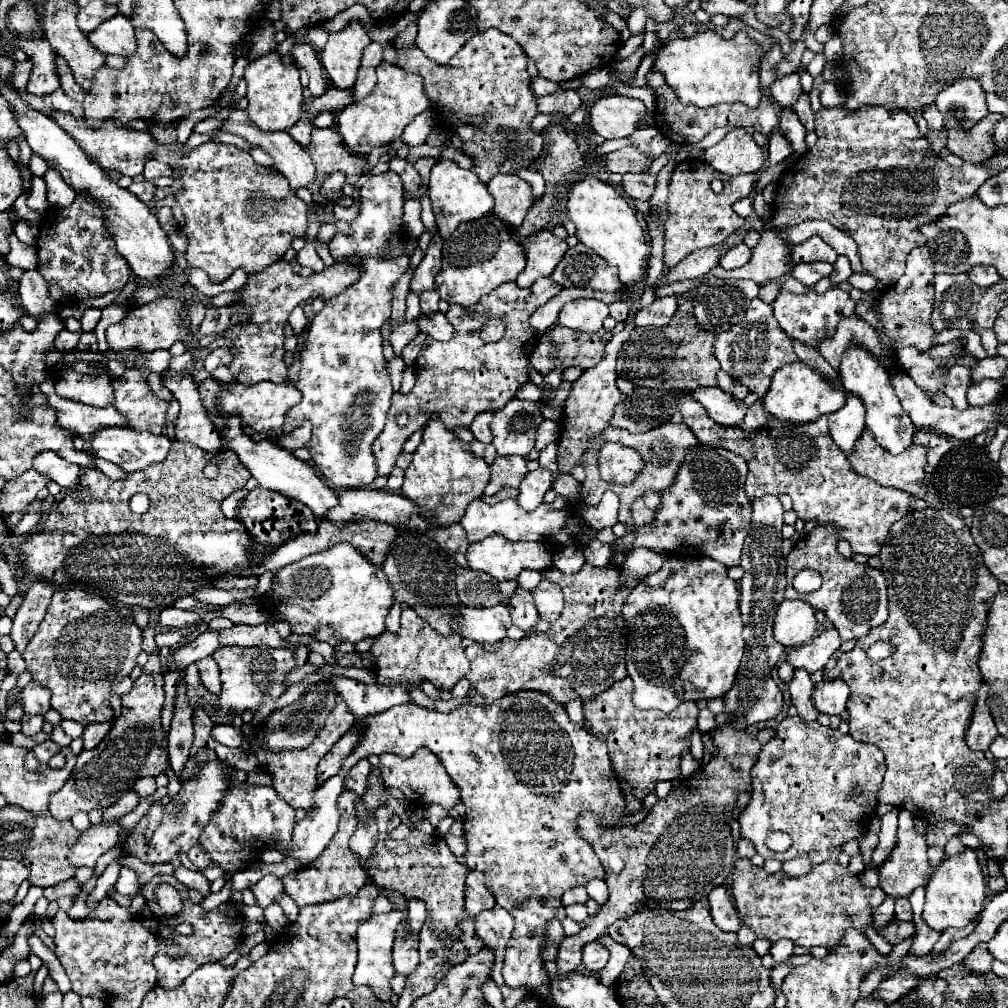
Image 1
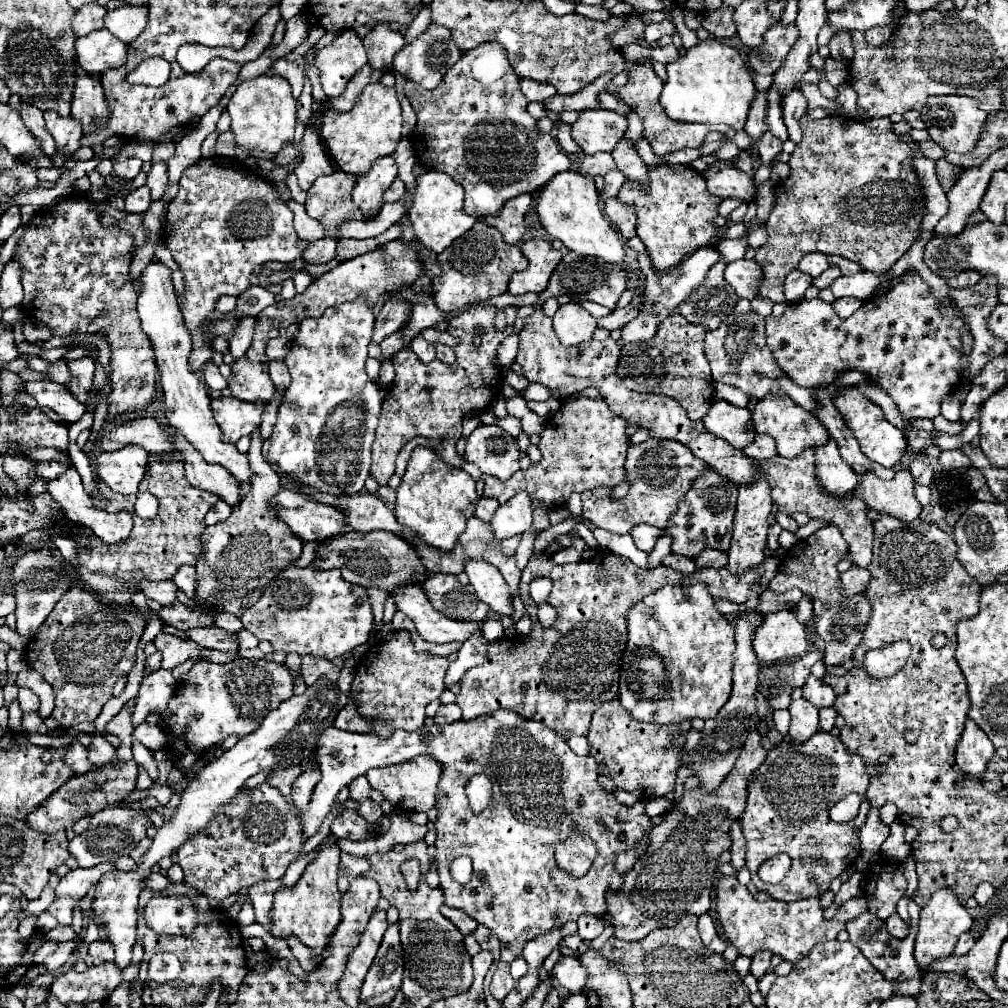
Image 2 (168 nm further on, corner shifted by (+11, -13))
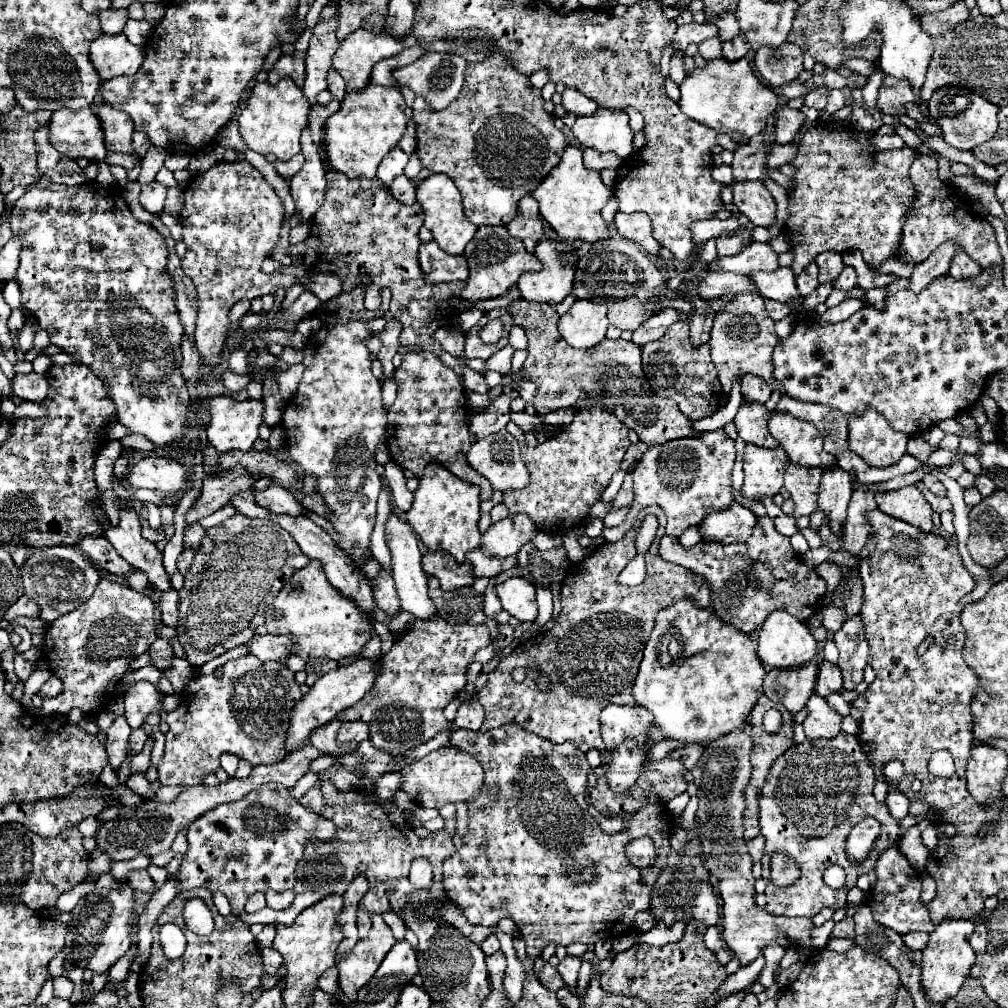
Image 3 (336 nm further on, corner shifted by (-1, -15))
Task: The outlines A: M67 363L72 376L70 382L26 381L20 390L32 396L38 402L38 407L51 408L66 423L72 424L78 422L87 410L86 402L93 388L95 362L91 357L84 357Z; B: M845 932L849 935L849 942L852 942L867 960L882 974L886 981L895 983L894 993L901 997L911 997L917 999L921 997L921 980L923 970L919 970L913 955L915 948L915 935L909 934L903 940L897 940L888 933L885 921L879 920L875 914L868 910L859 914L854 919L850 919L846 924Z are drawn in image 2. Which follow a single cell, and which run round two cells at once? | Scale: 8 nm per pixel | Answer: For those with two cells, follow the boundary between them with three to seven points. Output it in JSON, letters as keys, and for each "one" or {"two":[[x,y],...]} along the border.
{"A":{"two":[[64,384],[70,394],[85,405]]},"B":"one"}

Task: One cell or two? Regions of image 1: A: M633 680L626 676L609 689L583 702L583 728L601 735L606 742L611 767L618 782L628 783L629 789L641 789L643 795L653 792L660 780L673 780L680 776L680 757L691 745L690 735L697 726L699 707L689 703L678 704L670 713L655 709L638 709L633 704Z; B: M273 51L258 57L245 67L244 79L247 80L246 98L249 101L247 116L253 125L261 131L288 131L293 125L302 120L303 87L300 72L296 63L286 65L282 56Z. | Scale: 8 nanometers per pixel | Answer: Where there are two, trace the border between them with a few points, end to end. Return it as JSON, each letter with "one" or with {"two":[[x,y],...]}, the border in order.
{"A":"one","B":"one"}

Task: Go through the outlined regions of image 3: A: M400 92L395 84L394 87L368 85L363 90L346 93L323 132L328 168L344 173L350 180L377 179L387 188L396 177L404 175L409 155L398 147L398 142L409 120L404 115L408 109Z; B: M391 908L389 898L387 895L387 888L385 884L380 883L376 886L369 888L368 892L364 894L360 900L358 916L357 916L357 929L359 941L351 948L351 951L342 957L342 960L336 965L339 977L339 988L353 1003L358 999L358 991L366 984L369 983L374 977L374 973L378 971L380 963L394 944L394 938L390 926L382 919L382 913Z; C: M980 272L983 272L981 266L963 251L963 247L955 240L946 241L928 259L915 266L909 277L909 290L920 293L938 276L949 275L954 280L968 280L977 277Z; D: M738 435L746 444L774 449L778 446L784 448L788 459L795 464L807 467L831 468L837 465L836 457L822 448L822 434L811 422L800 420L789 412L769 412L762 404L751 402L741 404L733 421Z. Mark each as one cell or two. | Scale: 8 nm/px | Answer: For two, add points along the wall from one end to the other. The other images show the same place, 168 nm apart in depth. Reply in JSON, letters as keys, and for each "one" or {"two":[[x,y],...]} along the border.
{"A":{"two":[[397,146],[377,165],[375,178]]},"B":{"two":[[380,915],[374,913],[370,917],[370,928],[366,935],[359,940]]},"C":{"two":[[963,251],[960,251],[949,262],[948,274]]},"D":{"two":[[772,413],[766,424],[767,429],[779,445]]}}

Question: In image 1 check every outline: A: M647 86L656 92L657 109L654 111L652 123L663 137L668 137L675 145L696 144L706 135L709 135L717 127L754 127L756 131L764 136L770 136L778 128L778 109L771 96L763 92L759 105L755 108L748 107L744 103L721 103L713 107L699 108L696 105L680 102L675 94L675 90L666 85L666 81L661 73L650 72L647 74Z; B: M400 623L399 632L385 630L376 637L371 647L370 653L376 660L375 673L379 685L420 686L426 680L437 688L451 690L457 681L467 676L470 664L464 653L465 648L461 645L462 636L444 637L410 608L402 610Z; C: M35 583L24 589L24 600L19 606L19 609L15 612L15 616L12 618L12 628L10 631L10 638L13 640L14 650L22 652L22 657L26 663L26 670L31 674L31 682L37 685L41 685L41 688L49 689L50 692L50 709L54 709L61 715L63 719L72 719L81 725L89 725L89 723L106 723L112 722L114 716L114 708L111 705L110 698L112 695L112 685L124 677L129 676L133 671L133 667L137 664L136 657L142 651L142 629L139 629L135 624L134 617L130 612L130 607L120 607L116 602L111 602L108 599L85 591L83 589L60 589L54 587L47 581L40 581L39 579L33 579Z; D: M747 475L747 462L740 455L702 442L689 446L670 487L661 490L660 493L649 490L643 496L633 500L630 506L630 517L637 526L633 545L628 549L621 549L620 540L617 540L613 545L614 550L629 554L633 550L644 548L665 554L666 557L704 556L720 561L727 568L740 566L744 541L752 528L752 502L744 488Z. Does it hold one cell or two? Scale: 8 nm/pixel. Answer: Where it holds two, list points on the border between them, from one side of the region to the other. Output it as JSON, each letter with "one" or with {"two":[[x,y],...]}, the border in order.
{"A":"one","B":"one","C":{"two":[[56,588],[50,598],[50,603],[46,608],[44,617],[37,625],[22,651]]},"D":{"two":[[660,493],[658,504],[653,510],[652,520],[648,524],[637,526]]}}

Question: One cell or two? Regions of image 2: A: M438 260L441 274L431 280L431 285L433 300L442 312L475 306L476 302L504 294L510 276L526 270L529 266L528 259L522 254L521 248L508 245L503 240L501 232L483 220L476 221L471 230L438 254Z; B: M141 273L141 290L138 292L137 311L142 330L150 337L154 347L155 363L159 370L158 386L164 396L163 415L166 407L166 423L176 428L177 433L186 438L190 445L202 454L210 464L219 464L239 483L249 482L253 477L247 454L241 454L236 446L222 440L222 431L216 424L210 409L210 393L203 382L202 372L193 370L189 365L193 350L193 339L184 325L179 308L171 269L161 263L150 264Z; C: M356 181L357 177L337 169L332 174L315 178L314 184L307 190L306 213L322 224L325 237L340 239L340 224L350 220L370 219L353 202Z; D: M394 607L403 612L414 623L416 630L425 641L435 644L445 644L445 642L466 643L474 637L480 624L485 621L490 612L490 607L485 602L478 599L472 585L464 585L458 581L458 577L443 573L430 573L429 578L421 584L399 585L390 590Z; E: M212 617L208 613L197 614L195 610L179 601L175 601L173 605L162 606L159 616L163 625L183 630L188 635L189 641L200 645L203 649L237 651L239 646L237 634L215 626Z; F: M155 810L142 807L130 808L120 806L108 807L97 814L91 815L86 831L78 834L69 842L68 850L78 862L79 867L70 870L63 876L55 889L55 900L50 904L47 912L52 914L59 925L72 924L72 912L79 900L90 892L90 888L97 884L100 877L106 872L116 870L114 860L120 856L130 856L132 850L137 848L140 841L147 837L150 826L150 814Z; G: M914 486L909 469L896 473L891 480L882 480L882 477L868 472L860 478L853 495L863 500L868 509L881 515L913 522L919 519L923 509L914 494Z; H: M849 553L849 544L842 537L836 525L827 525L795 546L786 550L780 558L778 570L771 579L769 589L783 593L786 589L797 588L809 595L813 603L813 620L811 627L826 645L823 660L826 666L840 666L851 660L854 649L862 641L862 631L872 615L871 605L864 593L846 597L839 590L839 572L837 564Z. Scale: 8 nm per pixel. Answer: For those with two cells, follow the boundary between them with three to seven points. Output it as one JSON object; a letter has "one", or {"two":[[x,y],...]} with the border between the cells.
{"A":"one","B":"one","C":"one","D":{"two":[[420,584],[422,592],[434,608],[451,619],[475,621],[479,624]]},"E":{"two":[[213,625],[195,626],[185,631]]},"F":{"two":[[113,861],[102,861],[89,867],[79,867]]},"G":"one","H":"one"}

